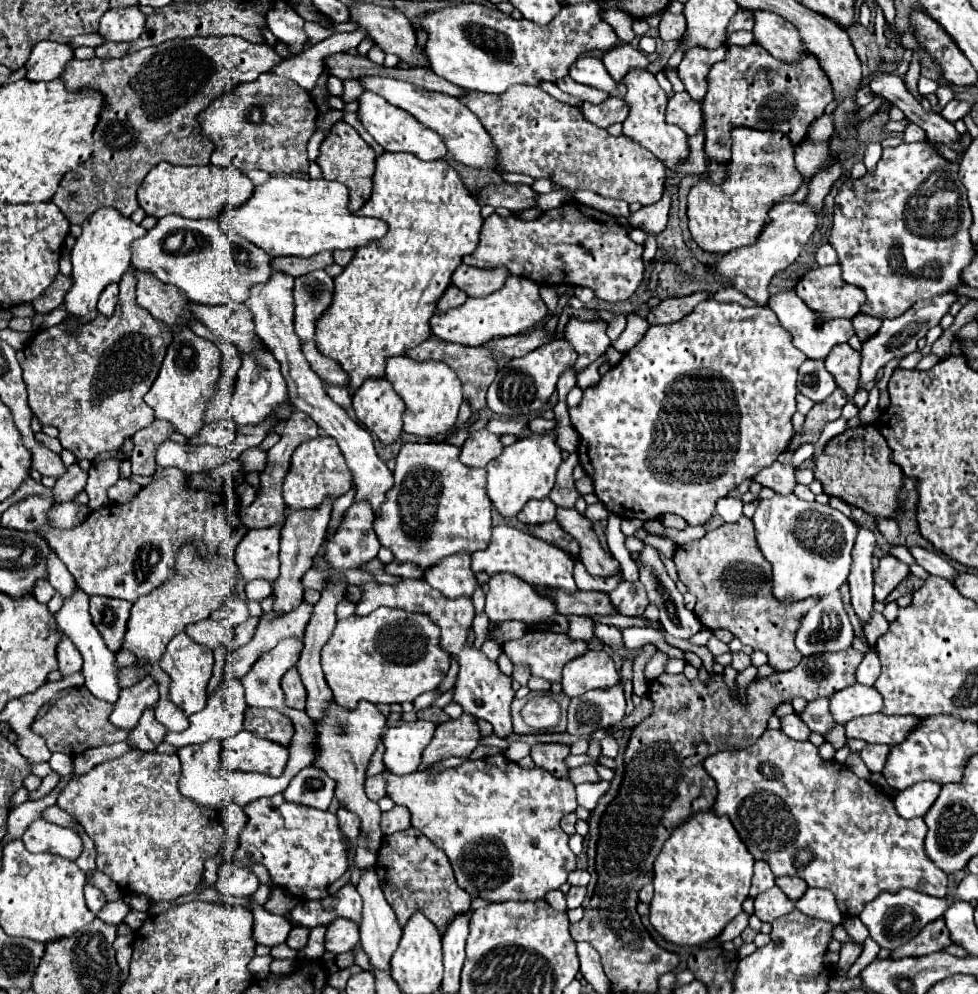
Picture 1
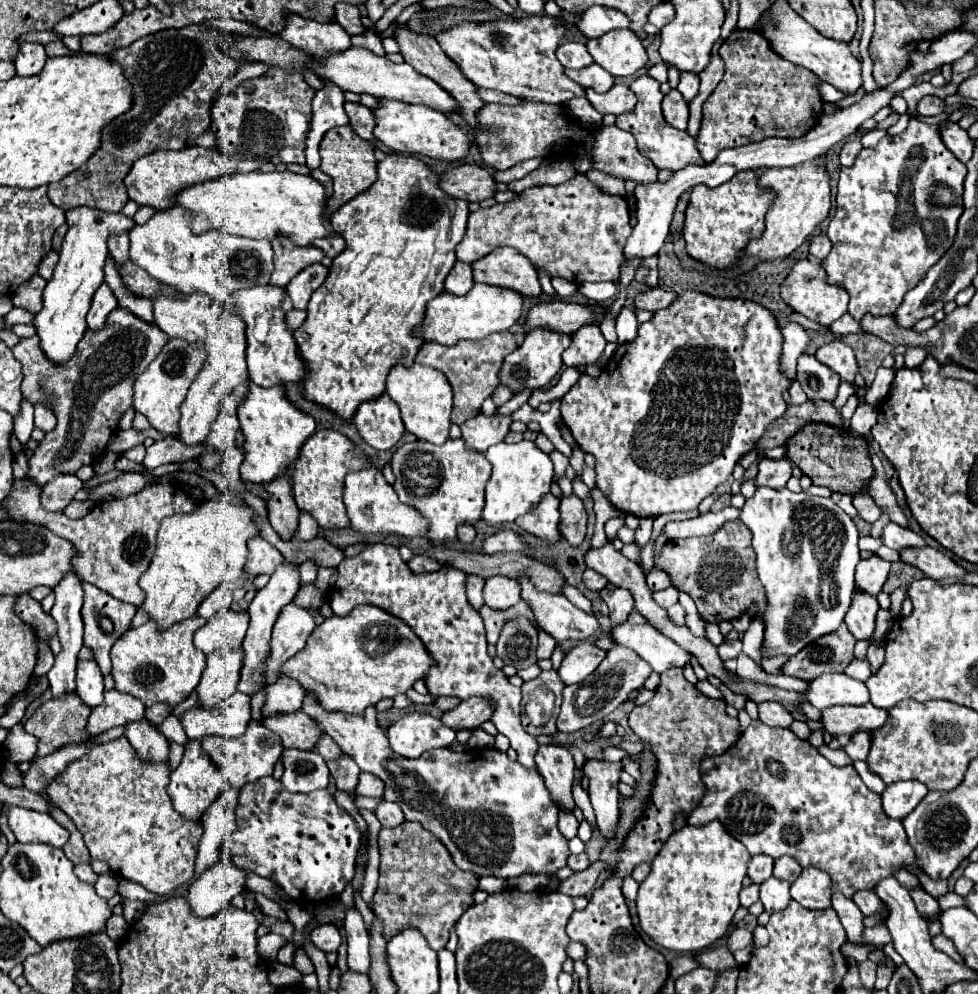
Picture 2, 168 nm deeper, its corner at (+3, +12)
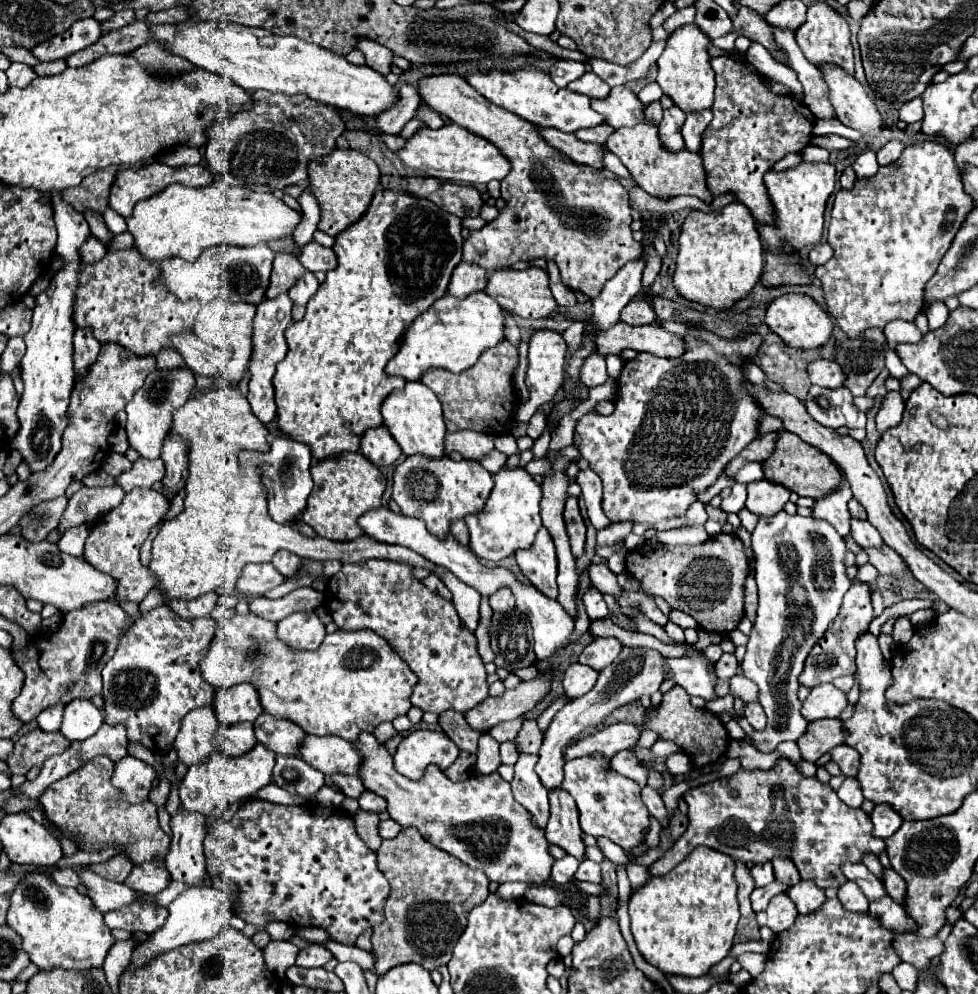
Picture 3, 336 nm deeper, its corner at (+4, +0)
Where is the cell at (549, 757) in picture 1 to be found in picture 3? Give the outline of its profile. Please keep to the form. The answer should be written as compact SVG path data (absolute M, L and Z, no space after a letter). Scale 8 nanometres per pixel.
M557 788L549 792L549 802L551 802L551 818L545 828L547 842L561 846L569 856L583 862L587 846L583 844L581 838L583 832L577 822L577 806L573 798L569 798L565 790Z

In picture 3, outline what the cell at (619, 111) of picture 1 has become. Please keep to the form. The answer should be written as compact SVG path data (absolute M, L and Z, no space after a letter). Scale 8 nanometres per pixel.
M627 86L611 88L609 96L603 100L591 100L593 110L605 116L605 122L613 128L635 126L643 122L643 104L633 90Z

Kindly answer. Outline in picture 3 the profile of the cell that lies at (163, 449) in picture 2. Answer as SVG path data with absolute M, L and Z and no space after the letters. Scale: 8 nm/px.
M137 458L131 466L131 470L121 472L121 476L115 478L115 484L123 490L129 492L137 486L153 486L155 482L159 482L165 476L165 466L161 462L161 458L157 460L145 460L145 458Z

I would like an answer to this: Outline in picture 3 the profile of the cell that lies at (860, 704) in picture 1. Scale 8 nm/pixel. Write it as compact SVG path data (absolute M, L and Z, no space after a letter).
M819 684L811 690L807 700L803 702L801 714L807 722L819 718L837 718L845 706L847 706L845 692L837 690L833 684Z

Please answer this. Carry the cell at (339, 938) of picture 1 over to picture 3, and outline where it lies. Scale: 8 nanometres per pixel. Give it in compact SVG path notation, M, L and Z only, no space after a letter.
M313 944L309 948L299 950L299 956L297 956L297 962L295 964L301 966L301 968L319 968L319 966L327 964L331 958L333 956L331 956L331 952L325 946Z

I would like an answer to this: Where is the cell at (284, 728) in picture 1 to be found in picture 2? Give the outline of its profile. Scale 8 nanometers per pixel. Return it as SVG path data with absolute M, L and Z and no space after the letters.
M290 712L290 714L272 714L262 718L262 724L280 736L284 748L298 748L298 750L312 750L318 734L322 732L316 722L306 716L304 712Z

